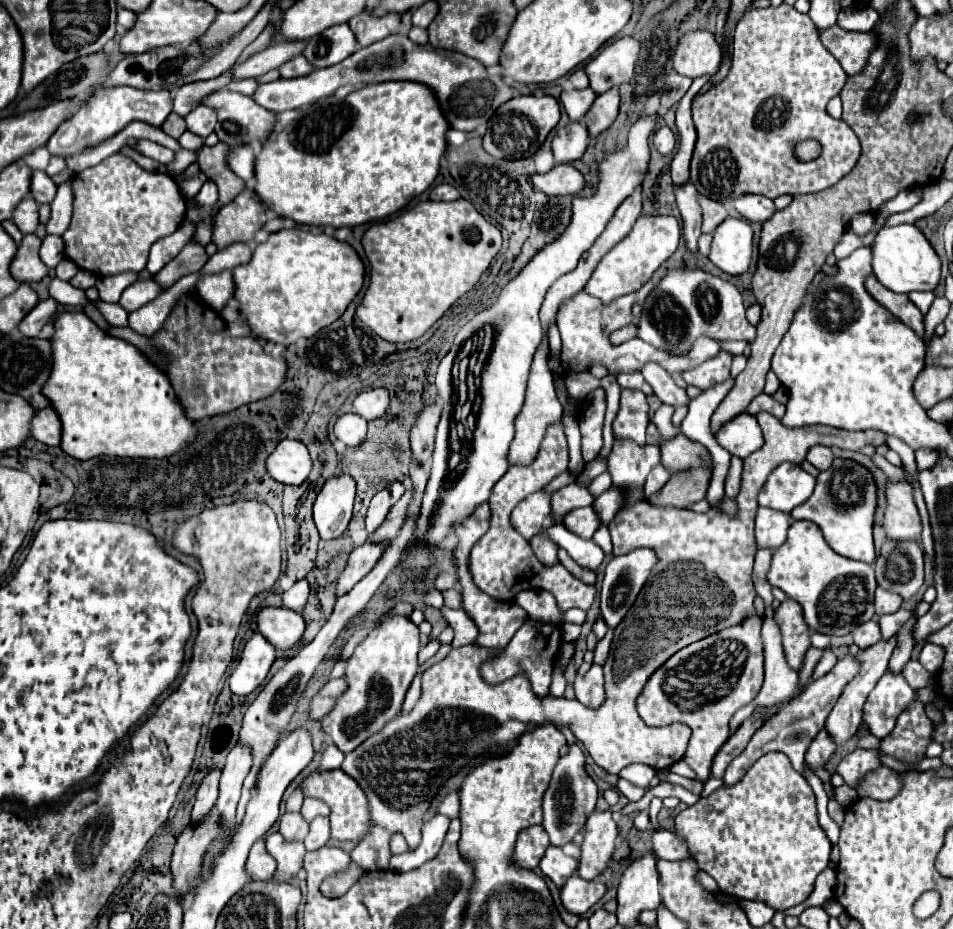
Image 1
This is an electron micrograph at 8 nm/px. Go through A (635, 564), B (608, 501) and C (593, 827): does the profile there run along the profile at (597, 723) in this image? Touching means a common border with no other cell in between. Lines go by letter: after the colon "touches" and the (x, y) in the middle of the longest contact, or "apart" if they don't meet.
A: touches (645, 581)
B: touches (616, 513)
C: apart

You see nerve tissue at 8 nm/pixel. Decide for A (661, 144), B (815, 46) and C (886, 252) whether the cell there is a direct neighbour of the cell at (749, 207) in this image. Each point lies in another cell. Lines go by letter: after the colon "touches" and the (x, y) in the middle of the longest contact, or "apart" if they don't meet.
A: apart
B: touches (752, 193)
C: apart

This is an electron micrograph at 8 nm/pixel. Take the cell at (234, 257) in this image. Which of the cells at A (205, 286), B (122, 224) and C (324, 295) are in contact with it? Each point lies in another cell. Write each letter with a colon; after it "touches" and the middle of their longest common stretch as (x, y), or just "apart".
A: touches (214, 273)
B: apart
C: touches (245, 263)

